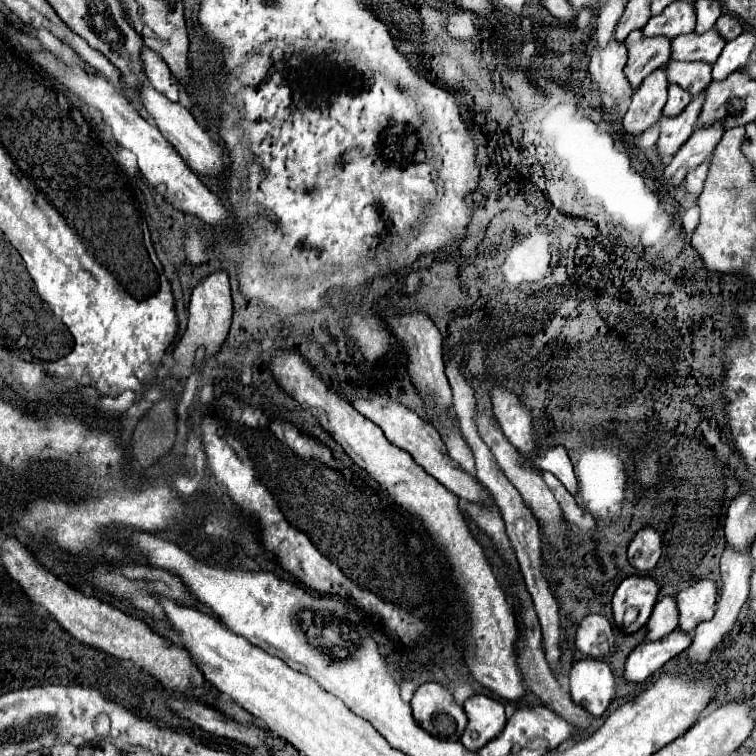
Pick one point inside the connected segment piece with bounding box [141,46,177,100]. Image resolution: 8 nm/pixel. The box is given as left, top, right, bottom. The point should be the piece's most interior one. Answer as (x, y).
(155, 69)

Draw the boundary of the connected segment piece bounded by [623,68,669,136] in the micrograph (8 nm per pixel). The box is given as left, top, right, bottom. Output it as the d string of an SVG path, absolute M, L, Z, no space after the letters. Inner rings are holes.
M665 68L655 70L643 80L639 90L633 92L633 102L623 118L623 128L627 134L643 134L659 120L667 102L667 86Z

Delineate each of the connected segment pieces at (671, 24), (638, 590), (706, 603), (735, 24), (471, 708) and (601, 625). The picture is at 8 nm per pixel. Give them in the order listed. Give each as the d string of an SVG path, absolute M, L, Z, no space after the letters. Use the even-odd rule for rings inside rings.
M673 2L663 10L663 14L651 18L643 26L643 36L665 36L669 40L677 38L679 34L689 34L695 28L695 10L689 2Z
M641 576L625 578L613 594L613 620L615 620L615 624L625 634L633 634L639 628L643 628L645 622L649 620L655 600L657 600L657 592L659 592L659 588L653 578L641 578ZM629 606L635 608L639 614L627 628L623 628L623 614Z
M699 580L693 586L677 594L679 626L683 632L691 634L699 622L713 616L717 602L717 586L711 580Z
M723 14L723 16L715 22L715 30L717 30L719 34L723 34L723 38L727 38L727 42L729 42L729 40L737 38L737 36L743 32L743 26L741 26L741 22L739 22L737 18L733 18L733 16L729 16L729 14Z
M473 694L463 702L463 708L469 722L465 726L461 742L471 752L483 748L485 742L495 738L505 728L507 718L503 704L485 694Z
M589 614L575 632L575 646L589 658L605 658L615 652L611 622L599 614Z

